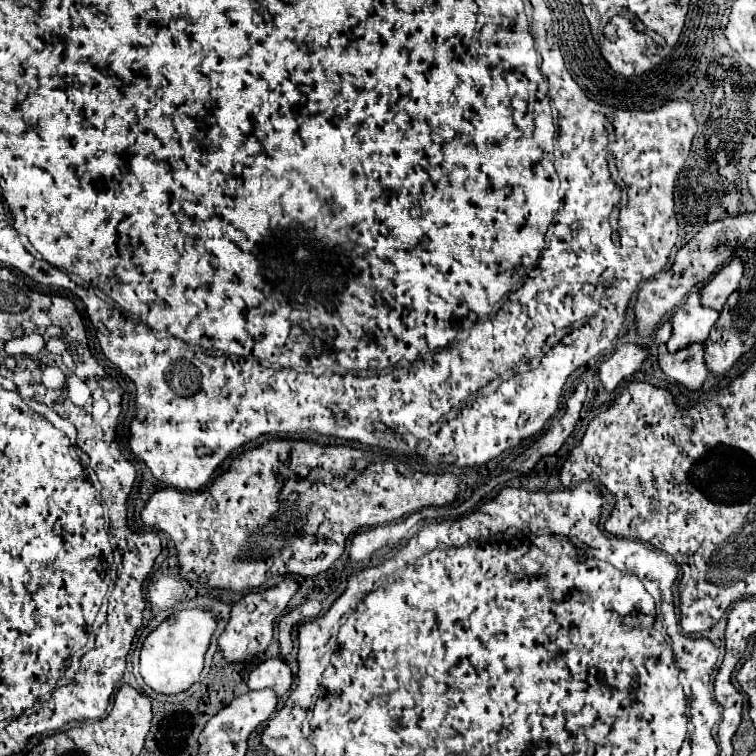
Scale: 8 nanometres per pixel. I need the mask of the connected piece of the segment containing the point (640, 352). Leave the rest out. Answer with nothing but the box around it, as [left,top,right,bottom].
[600,344,648,392]

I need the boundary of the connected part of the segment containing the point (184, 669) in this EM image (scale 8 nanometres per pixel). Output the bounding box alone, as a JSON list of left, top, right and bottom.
[140,608,216,694]

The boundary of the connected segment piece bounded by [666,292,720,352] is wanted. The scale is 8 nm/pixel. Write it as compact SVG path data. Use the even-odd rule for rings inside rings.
M692 292L672 316L672 336L666 342L668 352L676 352L692 342L704 342L716 324L720 312L700 304L700 292Z

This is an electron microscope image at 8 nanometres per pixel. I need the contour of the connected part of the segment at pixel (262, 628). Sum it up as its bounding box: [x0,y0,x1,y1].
[218,580,298,662]

